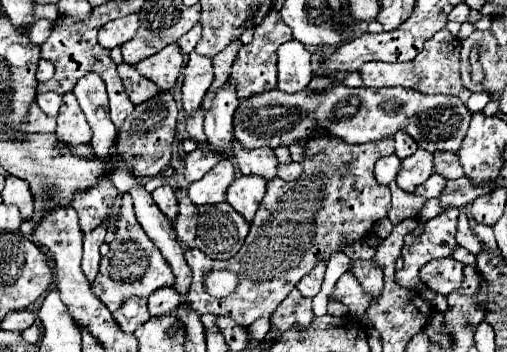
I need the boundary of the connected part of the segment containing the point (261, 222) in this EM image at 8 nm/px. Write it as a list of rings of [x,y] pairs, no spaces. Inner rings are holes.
[[[314,136],[304,146],[304,174],[296,182],[284,182],[280,178],[268,182],[266,196],[250,228],[254,240],[246,240],[240,256],[214,262],[204,252],[198,252],[198,284],[192,284],[192,288],[202,290],[202,274],[208,268],[226,268],[240,274],[240,284],[234,294],[224,300],[216,300],[206,294],[206,308],[194,308],[198,314],[212,312],[216,316],[230,316],[238,326],[250,326],[256,318],[270,316],[298,284],[298,278],[314,268],[316,260],[328,262],[334,252],[342,250],[342,242],[362,240],[378,218],[388,216],[390,188],[376,182],[374,164],[378,158],[394,152],[392,138],[352,146],[338,138]],[[256,232],[266,232],[266,240],[260,240]]]

